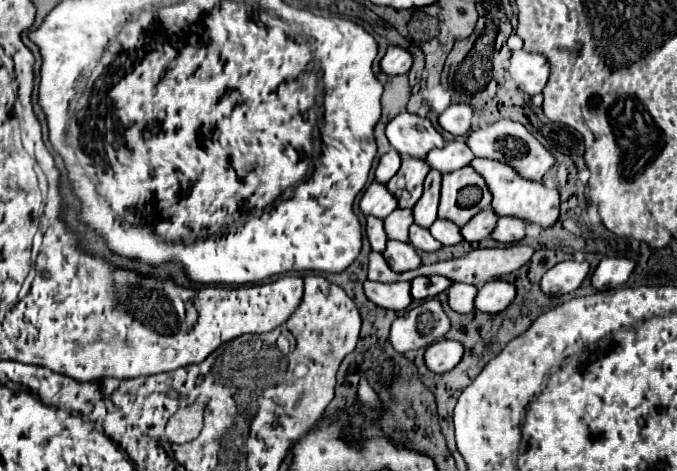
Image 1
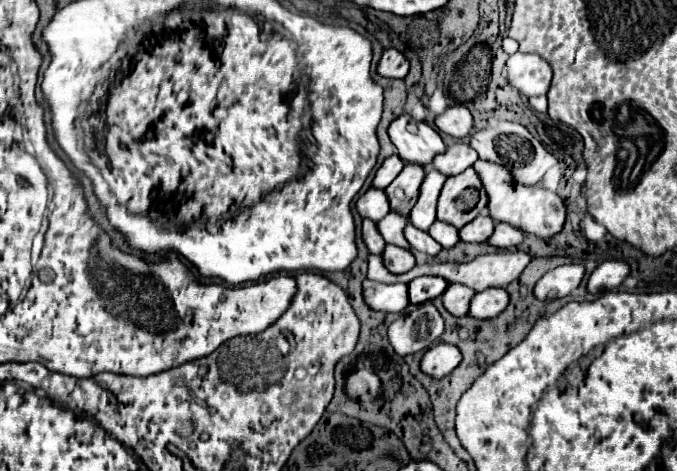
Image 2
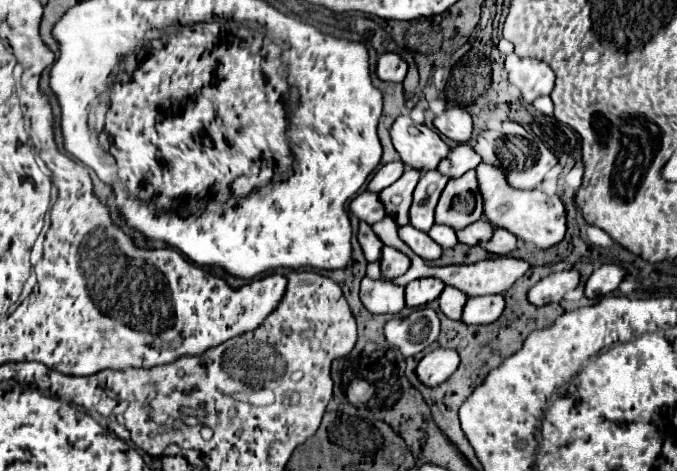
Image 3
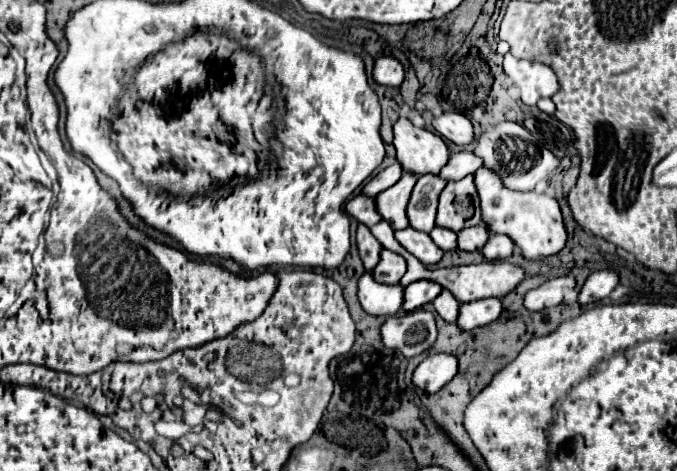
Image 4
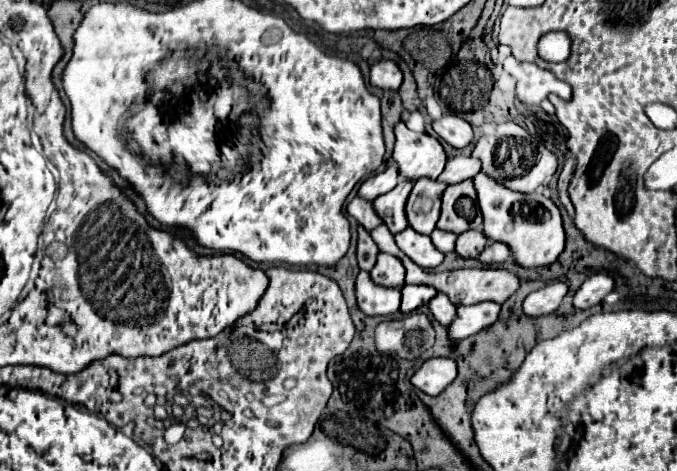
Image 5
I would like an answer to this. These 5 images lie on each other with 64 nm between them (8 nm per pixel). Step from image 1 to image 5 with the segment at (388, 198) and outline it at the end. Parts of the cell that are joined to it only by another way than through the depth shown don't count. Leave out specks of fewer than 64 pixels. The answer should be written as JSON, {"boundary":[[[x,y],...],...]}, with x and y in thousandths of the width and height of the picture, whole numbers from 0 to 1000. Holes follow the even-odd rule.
{"boundary":[[[526,416],[520,429],[514,429],[511,446],[514,446],[514,454],[523,459],[523,463],[529,467],[529,476],[535,476],[541,488],[549,488],[549,484],[555,484],[555,480],[564,476],[561,459],[552,450],[549,429],[544,429],[544,425],[532,420],[532,416]]]}

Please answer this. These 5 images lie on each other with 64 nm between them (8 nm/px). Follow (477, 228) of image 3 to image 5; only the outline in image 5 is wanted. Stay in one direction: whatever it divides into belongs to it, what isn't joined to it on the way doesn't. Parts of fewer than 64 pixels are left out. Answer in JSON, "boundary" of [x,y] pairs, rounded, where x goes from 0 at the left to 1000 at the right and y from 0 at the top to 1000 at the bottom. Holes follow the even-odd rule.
{"boundary":[[[688,488],[674,510],[674,535],[682,548],[706,548],[715,522],[721,518],[721,505],[712,488]]]}

